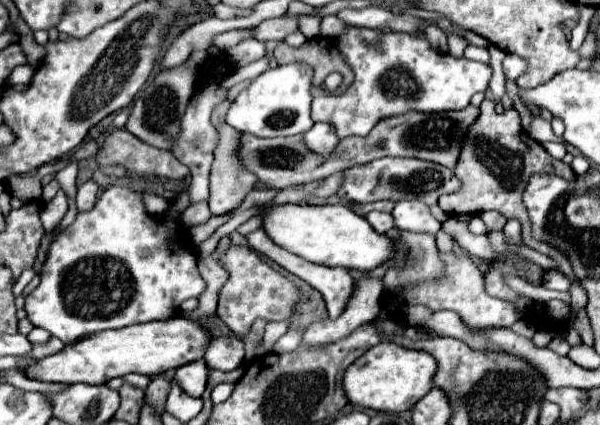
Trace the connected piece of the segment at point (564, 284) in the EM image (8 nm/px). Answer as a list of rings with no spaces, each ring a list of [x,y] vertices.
[[[548,272],[544,274],[544,282],[542,282],[544,288],[550,288],[550,290],[560,290],[560,292],[568,292],[570,290],[570,280],[566,276],[548,276]]]

